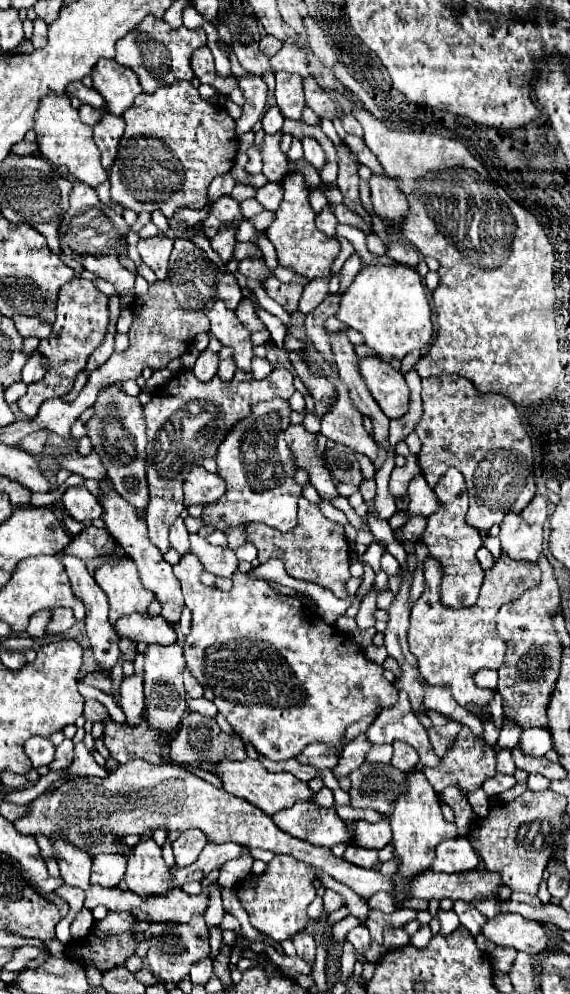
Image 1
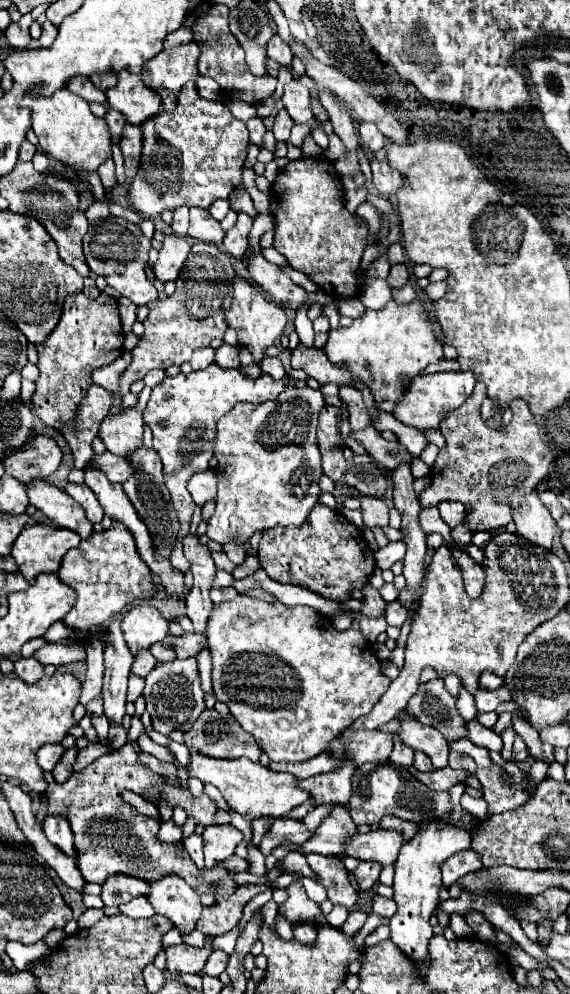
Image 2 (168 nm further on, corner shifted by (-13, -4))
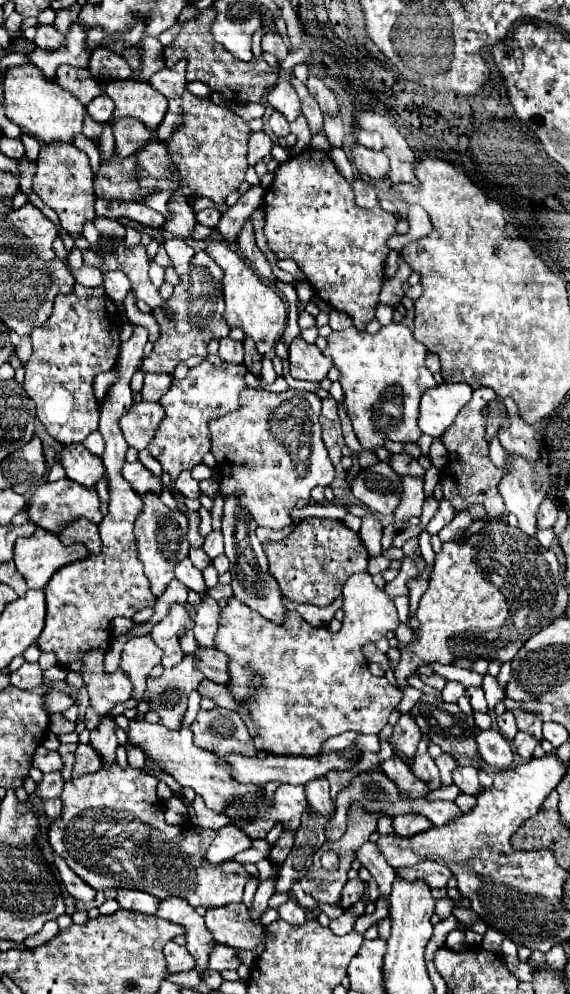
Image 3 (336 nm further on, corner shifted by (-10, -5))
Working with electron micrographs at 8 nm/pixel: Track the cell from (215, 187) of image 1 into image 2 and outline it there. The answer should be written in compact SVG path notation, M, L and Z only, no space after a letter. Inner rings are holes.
M216 200L212 206L210 206L210 214L216 218L216 220L222 220L230 210L230 202L228 200Z

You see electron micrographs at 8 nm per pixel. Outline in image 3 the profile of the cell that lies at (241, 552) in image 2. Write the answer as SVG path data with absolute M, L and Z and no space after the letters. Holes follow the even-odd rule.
M237 495L225 497L221 533L225 537L225 555L231 561L233 595L241 603L245 603L253 611L257 611L261 617L265 617L273 623L285 623L287 607L283 605L283 595L281 595L281 589L277 587L277 581L269 575L269 569L267 569L269 563L267 563L263 547L255 535L255 529L257 529L257 525L253 523L253 517L249 515L249 511L245 511L243 507L237 507Z

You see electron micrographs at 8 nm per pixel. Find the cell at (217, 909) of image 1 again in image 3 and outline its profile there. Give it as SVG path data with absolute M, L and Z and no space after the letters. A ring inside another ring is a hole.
M217 945L215 951L209 957L209 969L223 971L223 969L237 969L241 965L241 959L233 947Z

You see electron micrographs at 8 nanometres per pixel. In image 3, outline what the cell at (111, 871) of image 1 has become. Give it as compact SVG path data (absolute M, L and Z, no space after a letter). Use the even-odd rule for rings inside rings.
M119 889L117 891L117 903L123 909L137 911L137 913L157 913L157 901L153 895L143 893L143 891L133 891L133 889Z

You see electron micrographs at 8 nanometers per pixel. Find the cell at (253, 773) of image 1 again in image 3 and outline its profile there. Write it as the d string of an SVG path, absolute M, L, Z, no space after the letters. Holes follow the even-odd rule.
M133 719L129 723L127 729L127 741L133 747L139 747L145 757L149 757L163 773L171 775L181 787L191 787L197 795L203 797L205 805L213 811L225 811L225 807L229 805L231 799L237 799L241 795L245 795L247 791L261 791L255 785L243 785L237 783L229 773L229 767L225 767L225 763L217 761L217 755L199 749L193 745L193 733L187 727L181 727L177 731L169 731L167 727L161 727L161 723L147 723L145 719Z

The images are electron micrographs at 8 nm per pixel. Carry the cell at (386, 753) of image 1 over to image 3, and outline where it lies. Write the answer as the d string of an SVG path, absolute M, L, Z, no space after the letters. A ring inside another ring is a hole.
M405 713L401 715L401 719L397 721L397 725L393 727L393 739L395 739L395 749L405 753L405 755L415 755L417 751L417 743L421 739L421 731L413 719L413 715Z

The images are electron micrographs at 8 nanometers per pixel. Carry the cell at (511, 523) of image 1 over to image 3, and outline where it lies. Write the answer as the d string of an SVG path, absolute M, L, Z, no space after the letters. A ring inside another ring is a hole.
M491 437L491 447L489 447L489 459L497 465L497 467L505 467L507 473L505 477L501 479L499 483L499 493L501 497L505 499L505 505L507 505L507 511L513 513L517 519L519 519L519 529L527 535L535 535L537 533L537 509L539 509L539 503L541 499L545 499L547 491L549 491L549 471L547 471L547 465L543 465L541 459L537 461L529 461L521 455L515 455L515 453L509 453L507 449L503 449L501 441L495 437Z

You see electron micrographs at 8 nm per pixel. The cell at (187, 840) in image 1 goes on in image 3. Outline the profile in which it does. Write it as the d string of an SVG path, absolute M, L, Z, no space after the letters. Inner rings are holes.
M225 825L217 831L217 837L213 839L209 851L207 851L207 861L209 863L223 863L233 859L237 853L245 851L251 847L251 839L235 825Z

